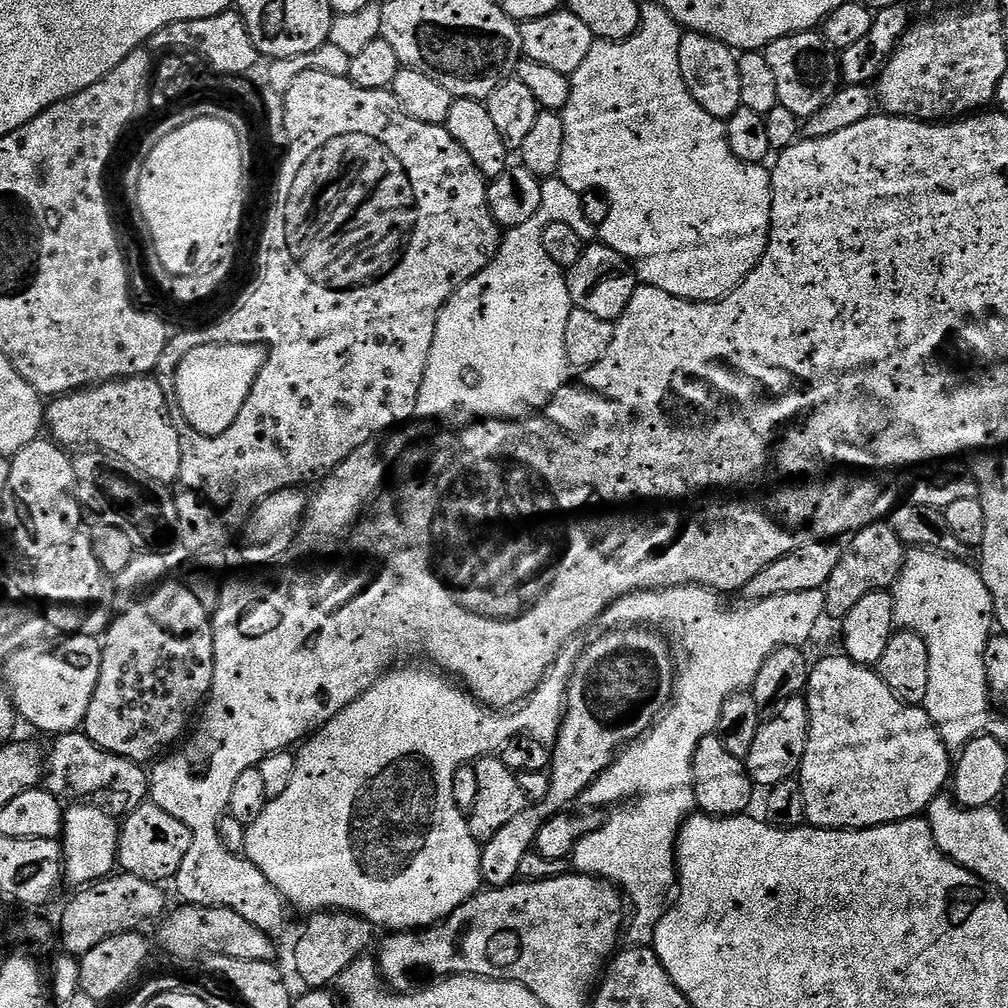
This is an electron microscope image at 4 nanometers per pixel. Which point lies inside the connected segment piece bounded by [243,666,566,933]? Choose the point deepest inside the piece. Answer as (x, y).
(400, 745)

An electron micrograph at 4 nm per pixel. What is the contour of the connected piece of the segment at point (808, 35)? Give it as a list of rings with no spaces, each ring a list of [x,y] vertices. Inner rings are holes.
[[[819,31],[799,32],[778,38],[762,51],[778,85],[779,104],[786,106],[790,114],[801,118],[818,114],[842,87],[840,57]]]

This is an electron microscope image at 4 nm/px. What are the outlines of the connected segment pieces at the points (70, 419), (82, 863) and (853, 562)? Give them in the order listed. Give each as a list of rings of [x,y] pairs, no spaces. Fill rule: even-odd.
[[[151,375],[109,380],[106,384],[55,397],[46,408],[46,428],[52,431],[51,439],[65,449],[91,446],[125,460],[141,472],[145,481],[172,486],[180,479],[182,450],[173,417],[164,413],[168,403],[169,397],[162,394],[162,386]]]
[[[76,802],[64,813],[64,830],[62,833],[62,863],[64,866],[63,879],[76,886],[97,884],[99,880],[107,880],[118,868],[118,853],[120,850],[120,824],[115,815],[95,808],[92,802]]]
[[[873,522],[861,528],[846,544],[844,554],[837,569],[830,576],[828,587],[823,589],[822,604],[828,612],[836,618],[843,618],[866,598],[871,592],[882,592],[891,589],[896,579],[902,574],[906,559],[906,546],[894,534],[894,530],[887,522]]]

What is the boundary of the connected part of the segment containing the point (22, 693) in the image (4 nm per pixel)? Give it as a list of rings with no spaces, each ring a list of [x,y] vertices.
[[[69,635],[61,644],[45,652],[21,650],[13,652],[6,661],[7,687],[17,713],[36,728],[51,734],[75,732],[83,725],[90,698],[100,677],[101,641],[95,636]]]

